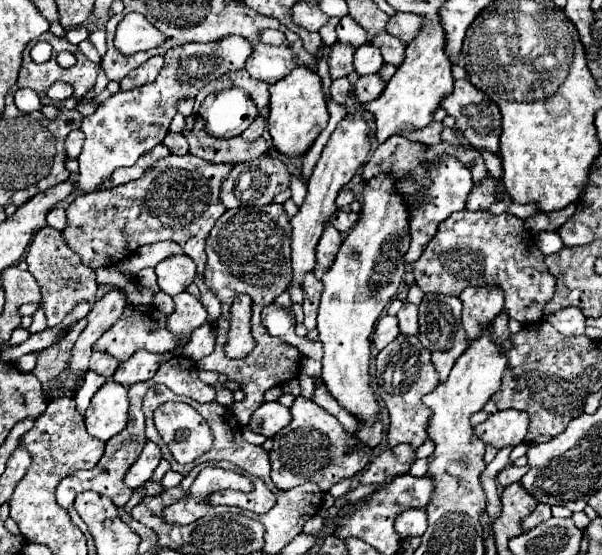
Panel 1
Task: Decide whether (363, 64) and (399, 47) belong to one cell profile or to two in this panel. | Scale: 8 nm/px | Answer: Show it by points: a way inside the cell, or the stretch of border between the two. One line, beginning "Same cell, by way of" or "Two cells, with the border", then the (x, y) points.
Two cells, with the border (369, 43), (373, 44), (378, 50), (380, 50), (380, 54), (384, 59), (384, 63)

